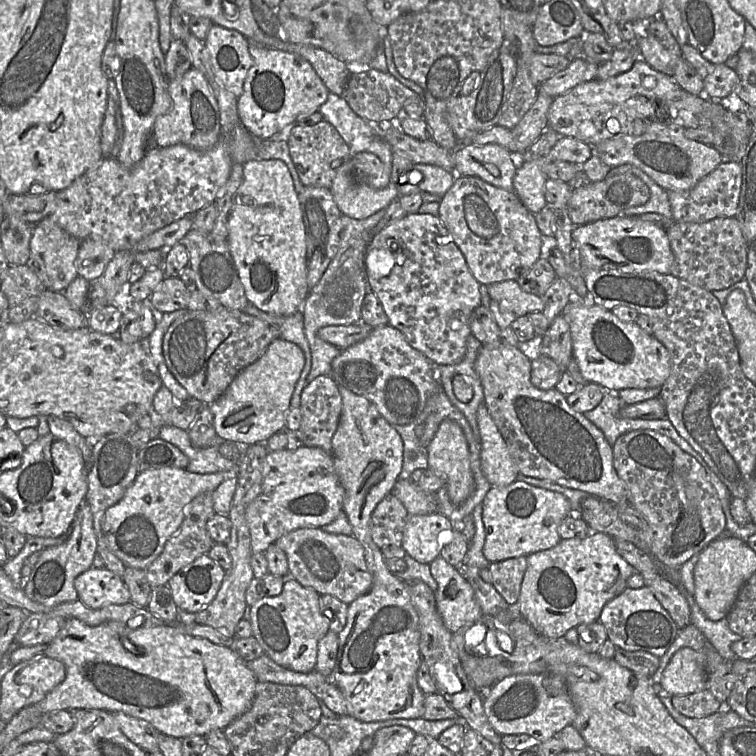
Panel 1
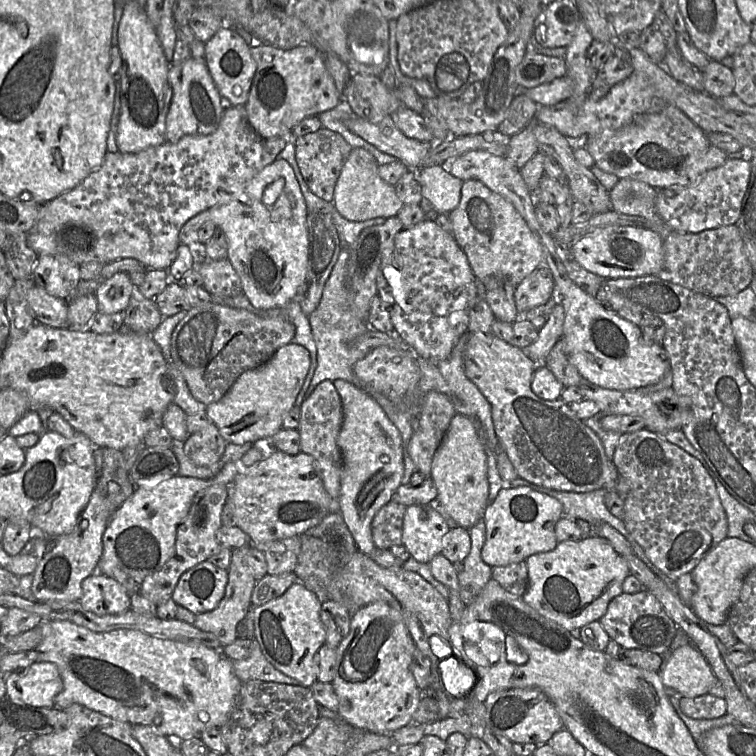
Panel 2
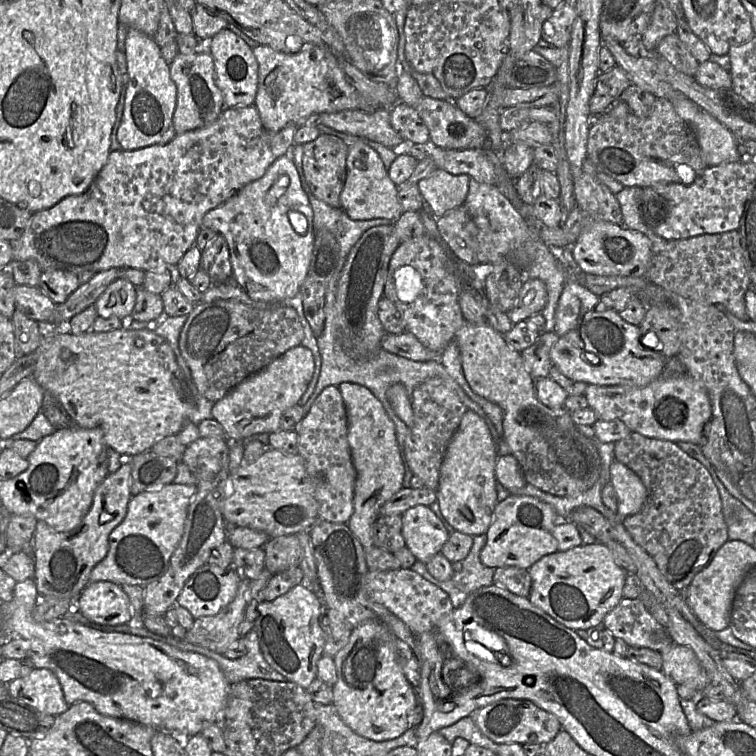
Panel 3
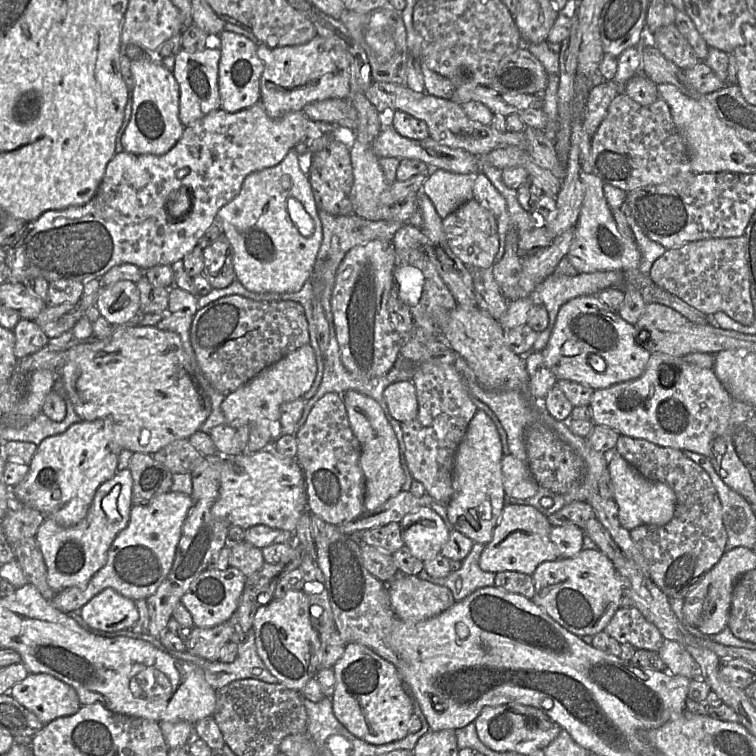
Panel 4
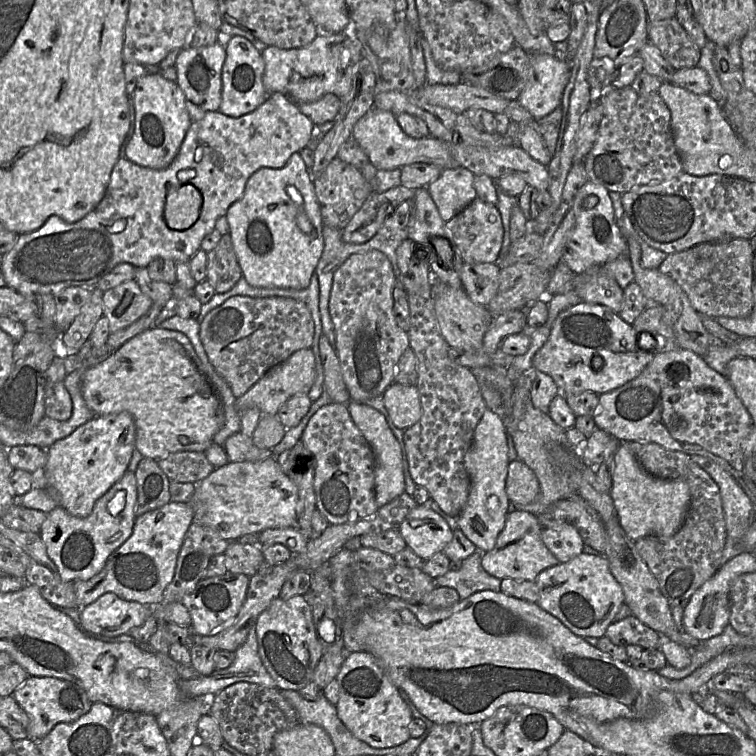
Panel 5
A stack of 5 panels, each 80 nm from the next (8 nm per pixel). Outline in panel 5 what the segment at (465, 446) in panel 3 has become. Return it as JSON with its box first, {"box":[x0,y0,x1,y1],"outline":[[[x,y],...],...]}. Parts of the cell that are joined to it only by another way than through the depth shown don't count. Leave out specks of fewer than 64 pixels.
{"box":[456,409,510,552],"outline":[[[487,409],[475,428],[471,447],[464,457],[464,466],[470,477],[471,486],[466,505],[456,518],[458,529],[481,552],[490,551],[495,547],[508,515],[510,500],[505,489],[510,463],[508,449],[503,419]]]}

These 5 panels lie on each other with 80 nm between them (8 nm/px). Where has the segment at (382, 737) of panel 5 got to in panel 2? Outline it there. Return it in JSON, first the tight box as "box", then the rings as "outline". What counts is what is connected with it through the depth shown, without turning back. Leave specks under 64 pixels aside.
{"box":[332,601,423,735],"outline":[[[382,601],[358,609],[352,616],[348,635],[336,650],[336,674],[332,685],[339,701],[338,715],[361,731],[379,735],[392,735],[396,730],[410,724],[423,694],[417,687],[411,671],[411,662],[416,649],[404,618],[398,610]]]}

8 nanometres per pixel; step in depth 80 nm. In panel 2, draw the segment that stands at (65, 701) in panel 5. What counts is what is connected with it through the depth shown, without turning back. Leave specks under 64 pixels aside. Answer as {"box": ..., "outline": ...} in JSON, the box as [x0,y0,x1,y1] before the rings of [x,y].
{"box":[5,661,63,708],"outline":[[[35,661],[23,671],[5,676],[6,698],[16,704],[53,708],[55,697],[63,689],[63,680],[52,662]]]}

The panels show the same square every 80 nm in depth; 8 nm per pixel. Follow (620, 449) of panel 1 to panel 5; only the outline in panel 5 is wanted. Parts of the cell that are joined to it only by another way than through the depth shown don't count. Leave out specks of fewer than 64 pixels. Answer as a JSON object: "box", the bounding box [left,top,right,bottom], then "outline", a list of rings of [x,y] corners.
{"box":[627,442,726,609],"outline":[[[627,442],[628,448],[648,474],[665,480],[683,480],[689,486],[690,504],[680,529],[669,537],[647,535],[635,541],[638,553],[657,579],[662,593],[670,602],[671,609],[672,606],[678,604],[685,607],[693,593],[709,580],[721,566],[726,542],[726,522],[720,489],[712,477],[694,462],[688,454],[666,449],[657,443]]]}

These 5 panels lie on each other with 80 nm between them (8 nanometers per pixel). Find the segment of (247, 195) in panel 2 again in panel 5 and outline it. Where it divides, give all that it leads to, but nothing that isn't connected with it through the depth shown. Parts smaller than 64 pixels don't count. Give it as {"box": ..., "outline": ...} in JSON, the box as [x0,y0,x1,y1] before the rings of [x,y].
{"box":[225,153,324,290],"outline":[[[293,153],[282,168],[254,172],[242,197],[229,207],[225,218],[248,284],[295,290],[308,287],[324,248],[323,222],[313,178],[299,153]]]}

